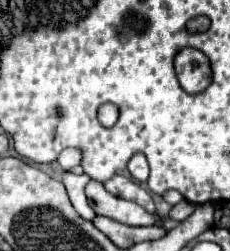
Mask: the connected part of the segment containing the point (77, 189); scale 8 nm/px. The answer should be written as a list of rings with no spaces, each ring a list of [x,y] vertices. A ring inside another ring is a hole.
[[[64,173],[64,177],[62,177],[62,183],[64,183],[64,187],[68,189],[68,195],[70,195],[70,201],[72,201],[74,209],[76,209],[84,219],[92,221],[92,219],[96,217],[96,213],[94,213],[94,209],[88,205],[86,195],[84,195],[84,187],[86,187],[88,181],[90,181],[90,177],[84,175],[84,173],[82,173],[82,175]]]

